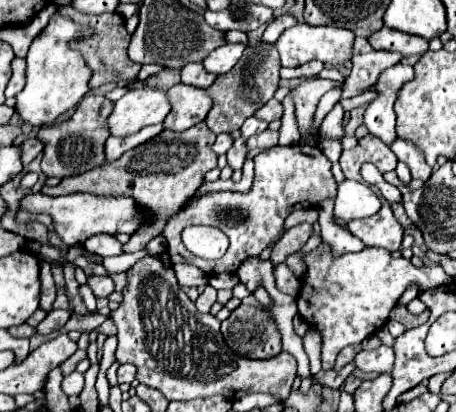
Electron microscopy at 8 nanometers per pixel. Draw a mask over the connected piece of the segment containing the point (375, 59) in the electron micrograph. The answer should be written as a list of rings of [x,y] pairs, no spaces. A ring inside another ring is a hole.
[[[374,50],[370,54],[354,56],[352,72],[346,78],[346,90],[342,92],[342,98],[356,96],[360,90],[376,84],[380,74],[398,62],[400,62],[400,54],[392,54],[392,52],[384,52],[384,50]]]

